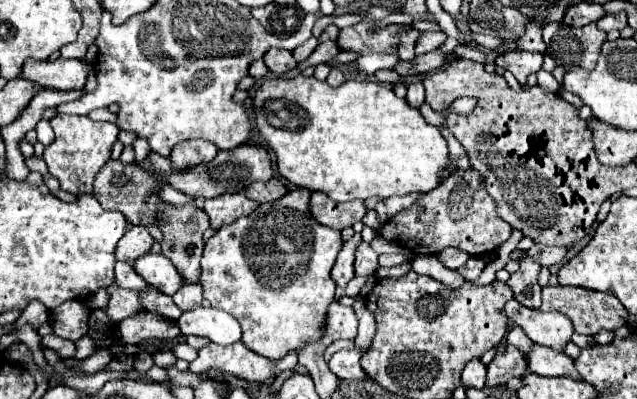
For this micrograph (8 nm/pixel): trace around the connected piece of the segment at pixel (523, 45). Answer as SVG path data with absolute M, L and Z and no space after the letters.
M538 19L528 21L514 51L538 51L538 53L546 51L546 45L542 41L542 21L538 21Z

